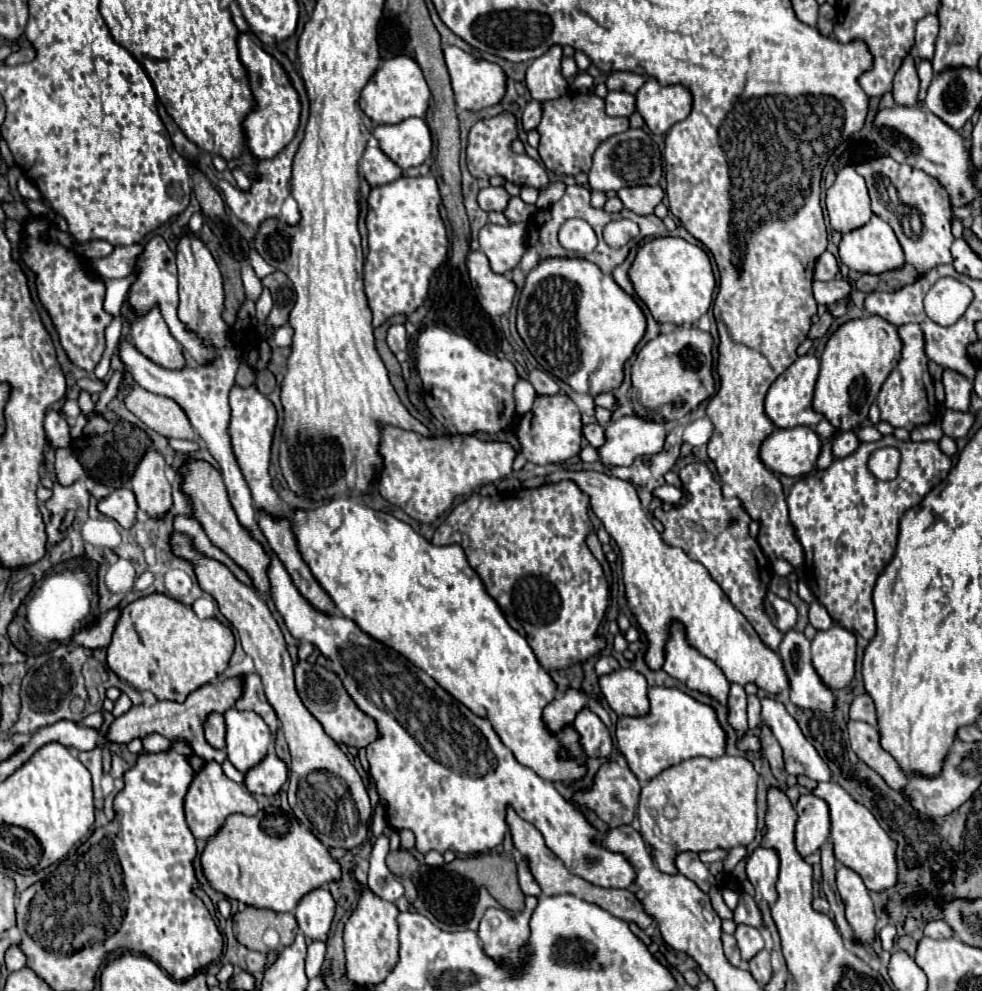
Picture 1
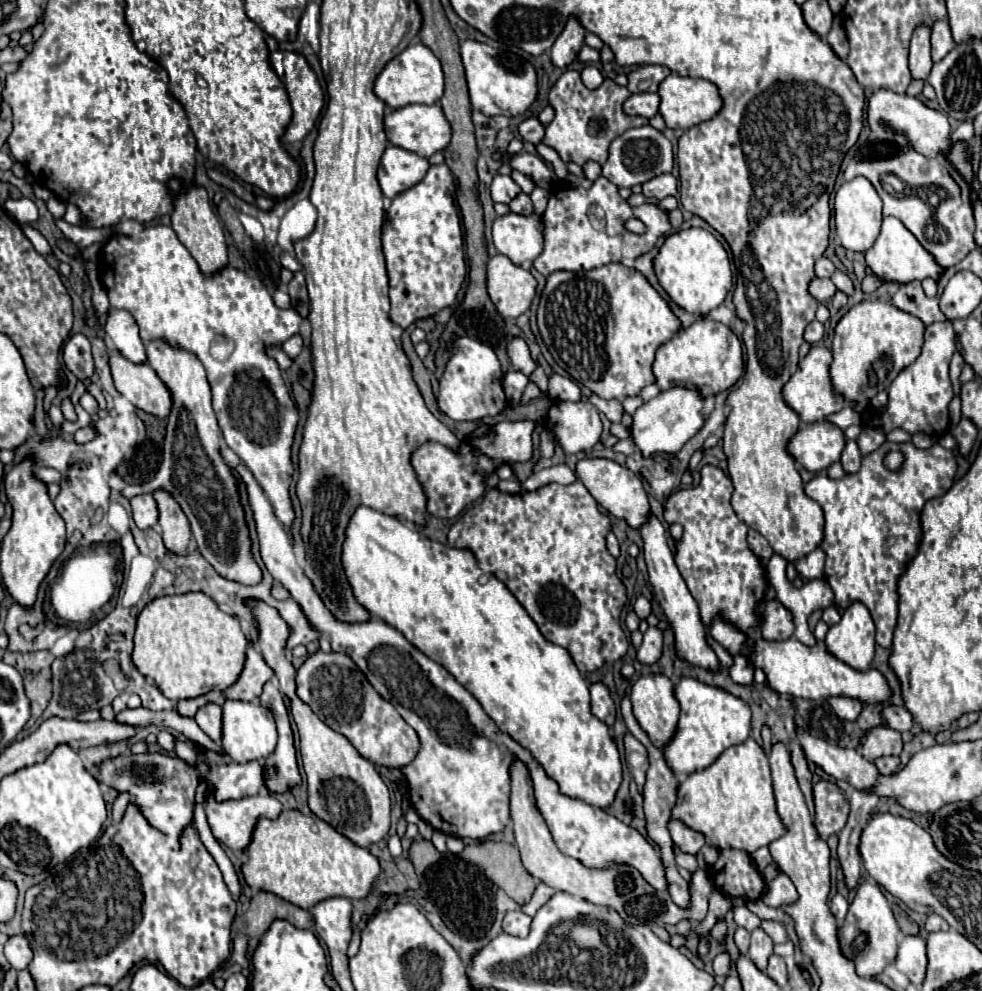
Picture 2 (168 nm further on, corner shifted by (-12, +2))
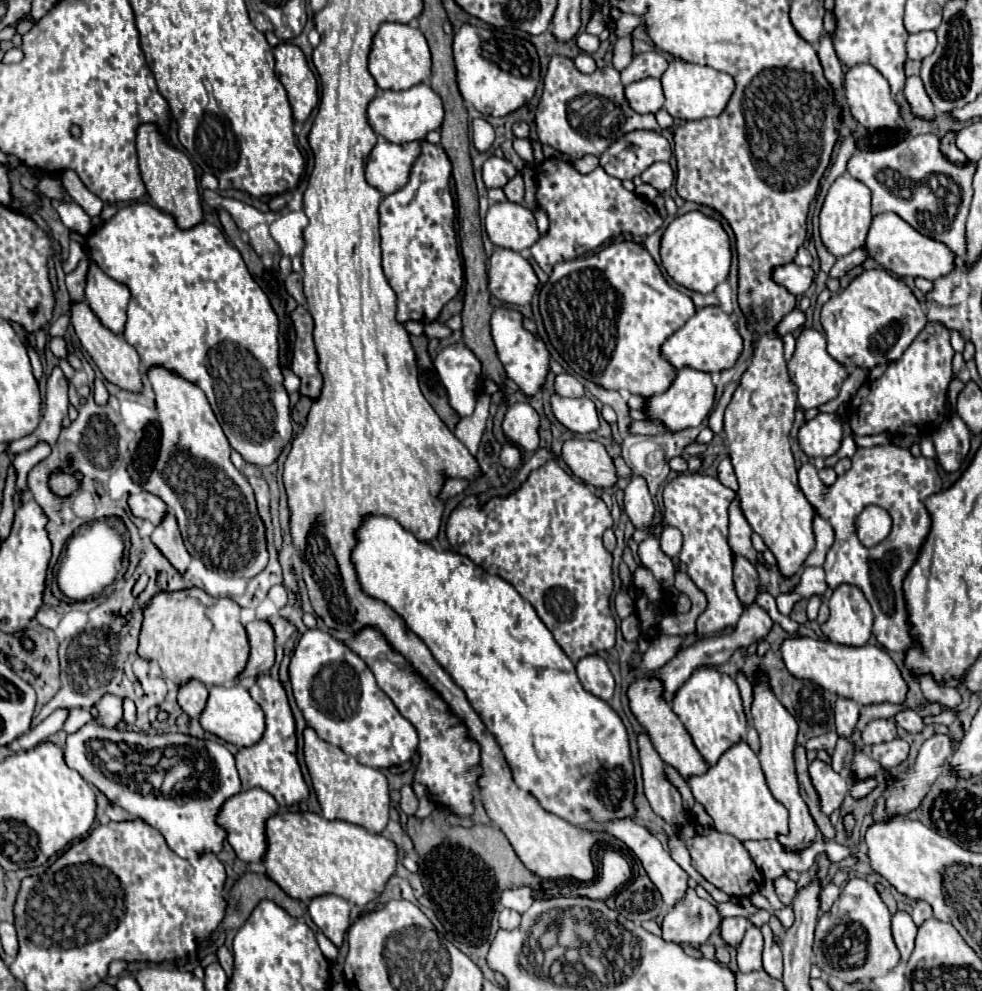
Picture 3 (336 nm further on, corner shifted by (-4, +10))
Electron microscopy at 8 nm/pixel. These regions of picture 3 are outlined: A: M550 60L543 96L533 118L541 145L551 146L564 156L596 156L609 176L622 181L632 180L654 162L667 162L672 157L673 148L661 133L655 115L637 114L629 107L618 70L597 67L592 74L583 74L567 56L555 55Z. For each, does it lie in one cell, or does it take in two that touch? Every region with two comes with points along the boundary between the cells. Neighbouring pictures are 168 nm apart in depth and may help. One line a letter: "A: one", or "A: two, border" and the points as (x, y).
A: two, border (660, 133), (655, 129), (633, 129), (615, 139), (599, 157)

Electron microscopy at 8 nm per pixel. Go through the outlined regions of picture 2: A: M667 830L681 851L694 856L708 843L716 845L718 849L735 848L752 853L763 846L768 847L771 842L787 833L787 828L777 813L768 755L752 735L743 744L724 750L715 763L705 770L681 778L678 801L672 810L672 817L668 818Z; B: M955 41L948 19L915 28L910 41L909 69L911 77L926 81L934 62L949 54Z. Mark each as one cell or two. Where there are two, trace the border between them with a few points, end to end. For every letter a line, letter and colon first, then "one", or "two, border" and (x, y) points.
A: two, border (672, 817), (680, 818), (694, 829), (700, 831), (705, 836), (707, 843)
B: two, border (932, 25), (929, 45), (930, 57), (933, 62)

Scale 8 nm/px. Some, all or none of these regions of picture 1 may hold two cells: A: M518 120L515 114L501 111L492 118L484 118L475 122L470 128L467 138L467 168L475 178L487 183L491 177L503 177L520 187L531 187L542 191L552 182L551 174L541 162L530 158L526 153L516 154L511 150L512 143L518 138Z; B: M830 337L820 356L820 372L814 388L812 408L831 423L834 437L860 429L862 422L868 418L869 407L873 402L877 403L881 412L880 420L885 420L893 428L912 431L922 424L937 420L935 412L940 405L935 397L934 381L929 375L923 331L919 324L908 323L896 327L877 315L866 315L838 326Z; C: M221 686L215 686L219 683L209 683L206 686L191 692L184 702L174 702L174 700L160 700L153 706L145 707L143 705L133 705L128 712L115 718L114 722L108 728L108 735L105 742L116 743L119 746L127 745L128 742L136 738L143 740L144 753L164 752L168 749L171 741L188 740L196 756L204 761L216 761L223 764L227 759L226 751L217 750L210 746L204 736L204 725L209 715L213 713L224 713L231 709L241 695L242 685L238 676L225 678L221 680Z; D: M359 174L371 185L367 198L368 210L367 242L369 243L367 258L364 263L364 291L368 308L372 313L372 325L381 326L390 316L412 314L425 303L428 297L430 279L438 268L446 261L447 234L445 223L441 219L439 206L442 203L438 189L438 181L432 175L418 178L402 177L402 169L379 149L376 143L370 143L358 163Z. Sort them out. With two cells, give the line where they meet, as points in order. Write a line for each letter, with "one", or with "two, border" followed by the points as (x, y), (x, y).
A: one
B: two, border (897, 327), (896, 334), (901, 342), (899, 359), (880, 385), (876, 401)
C: two, border (141, 738), (147, 733), (155, 731), (171, 740)
D: two, border (401, 177), (399, 176), (389, 183), (382, 183), (372, 187)

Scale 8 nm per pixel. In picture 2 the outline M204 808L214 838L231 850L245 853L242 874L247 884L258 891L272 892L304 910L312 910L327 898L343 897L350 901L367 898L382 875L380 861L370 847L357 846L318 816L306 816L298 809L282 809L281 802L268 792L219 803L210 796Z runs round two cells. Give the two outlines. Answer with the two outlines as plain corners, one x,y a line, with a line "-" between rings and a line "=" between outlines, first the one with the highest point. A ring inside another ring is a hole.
268,792
219,803
215,802
215,799
210,796
205,802
204,808
214,838
219,843
225,844
227,848
242,853
245,853
247,846
249,846
259,820
261,818
277,819
282,811
281,802
=
282,809
277,819
261,818
245,857
242,874
249,886
272,892
307,911
327,898
367,898
383,871
370,847
357,846
318,816
306,816
298,809

